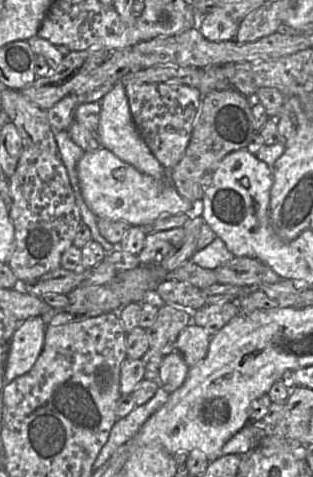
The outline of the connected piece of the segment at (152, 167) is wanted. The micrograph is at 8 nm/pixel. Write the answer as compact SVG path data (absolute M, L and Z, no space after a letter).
M118 82L100 102L100 119L96 132L99 144L140 172L164 180L166 169L153 155L133 121L124 83Z

